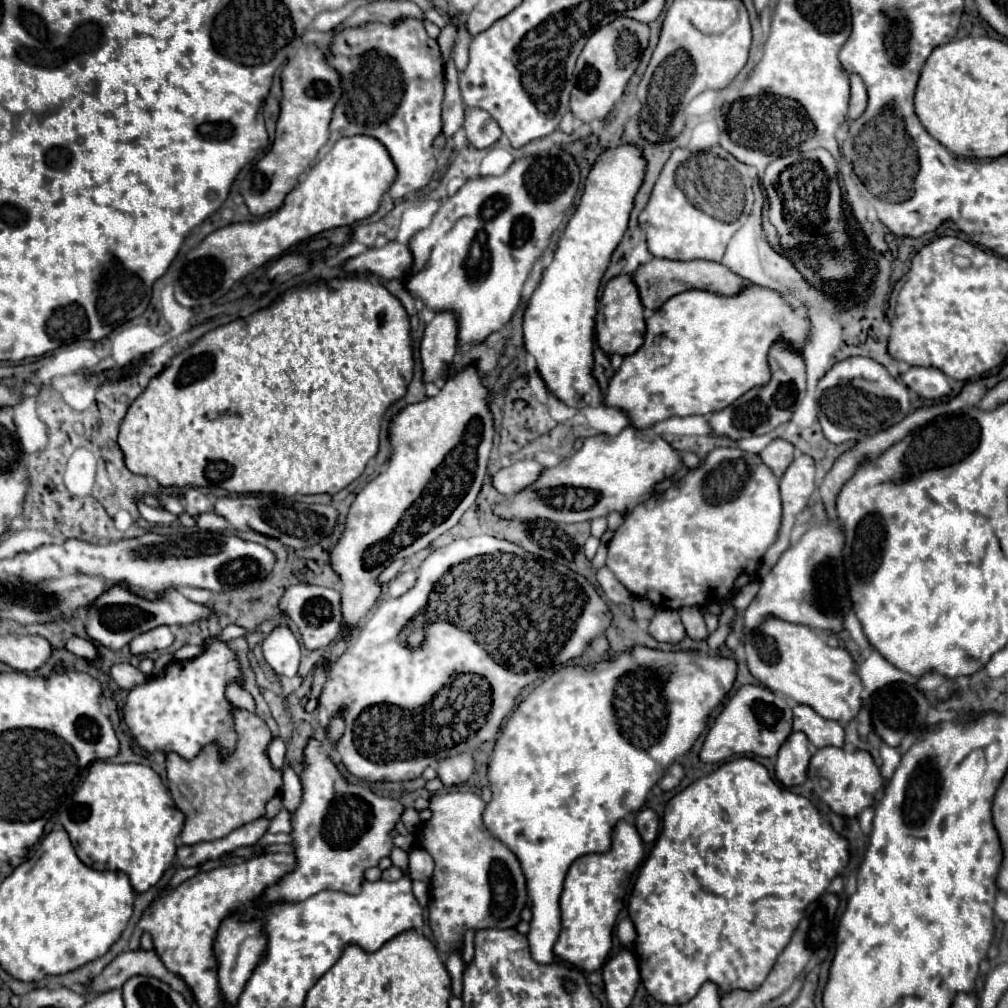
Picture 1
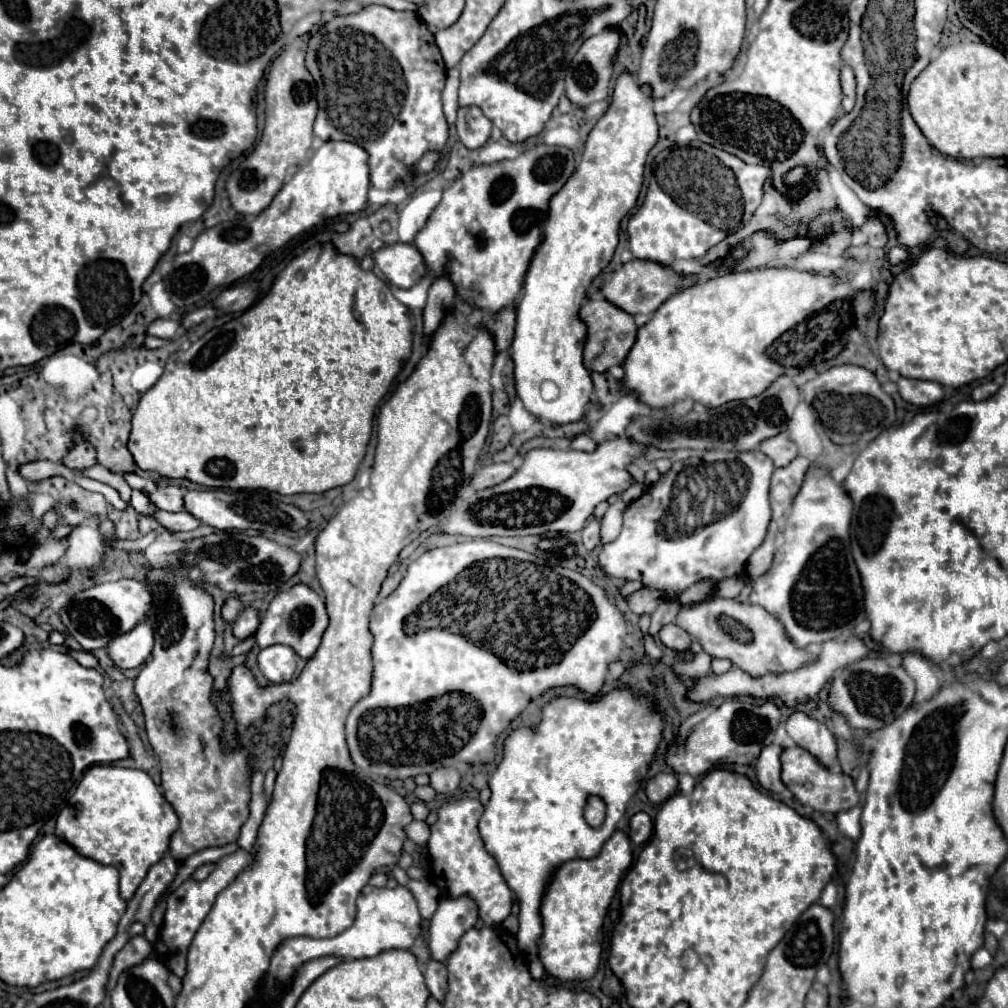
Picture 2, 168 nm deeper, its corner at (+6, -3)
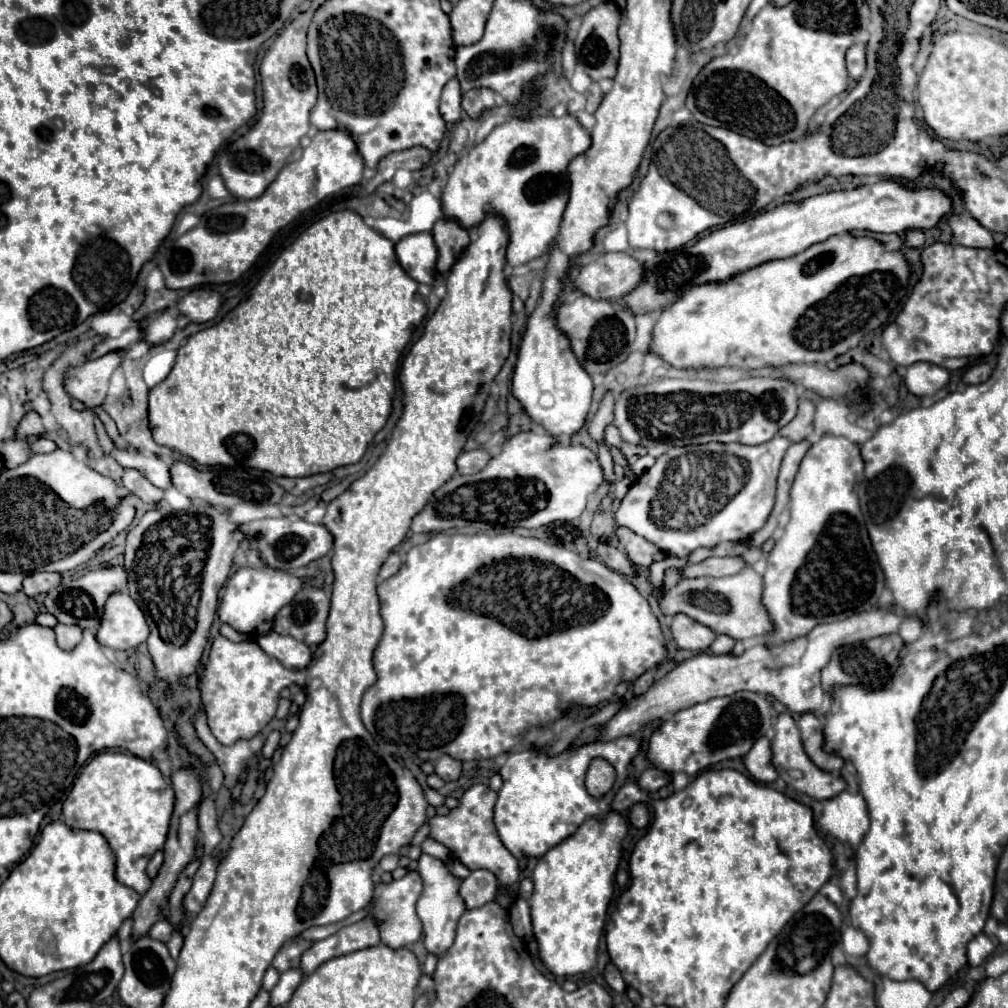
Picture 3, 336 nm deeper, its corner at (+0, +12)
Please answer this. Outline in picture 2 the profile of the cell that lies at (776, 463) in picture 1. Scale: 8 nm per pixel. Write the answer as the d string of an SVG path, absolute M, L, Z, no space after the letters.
M787 431L785 433L779 433L779 435L771 437L771 439L765 439L759 445L759 449L773 459L775 467L785 467L785 465L789 465L799 455L797 445L789 439L789 433Z

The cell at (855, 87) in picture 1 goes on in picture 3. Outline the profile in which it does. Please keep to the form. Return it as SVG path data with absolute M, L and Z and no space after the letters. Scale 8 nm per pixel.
M855 44L845 54L847 72L853 80L859 80L865 72L865 44Z

